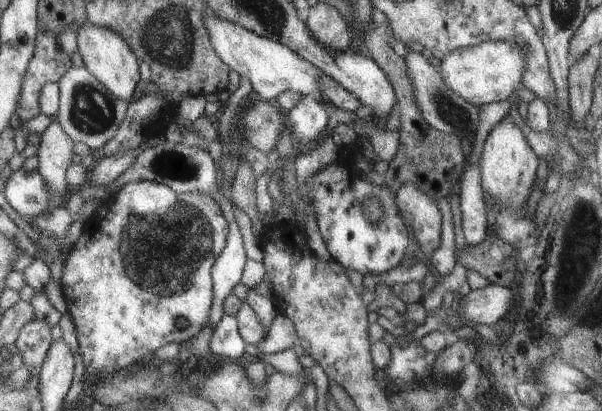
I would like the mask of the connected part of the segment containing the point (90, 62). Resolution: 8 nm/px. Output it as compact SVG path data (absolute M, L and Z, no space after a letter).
M86 24L80 28L77 35L79 51L84 57L88 70L96 78L99 78L111 93L129 102L134 86L136 86L136 82L140 80L140 77L138 76L138 60L136 55L127 45L124 38L121 37L121 34L110 27Z

